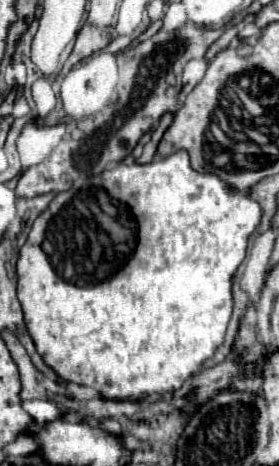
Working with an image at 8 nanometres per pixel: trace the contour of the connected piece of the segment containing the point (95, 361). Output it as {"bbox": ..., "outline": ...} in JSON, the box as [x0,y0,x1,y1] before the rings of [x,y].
{"bbox":[16,150,260,400],"outline":[[[178,150],[166,158],[156,158],[150,164],[118,164],[92,178],[92,188],[66,190],[54,196],[48,208],[38,214],[28,234],[26,244],[20,248],[16,262],[18,276],[18,300],[24,310],[24,322],[34,346],[46,366],[50,366],[60,378],[76,382],[80,386],[96,388],[106,400],[138,400],[144,394],[176,392],[182,384],[202,368],[216,348],[224,342],[224,332],[232,316],[232,276],[246,256],[248,236],[260,224],[260,206],[244,192],[232,192],[218,176],[200,174],[192,170],[186,150]]]}

